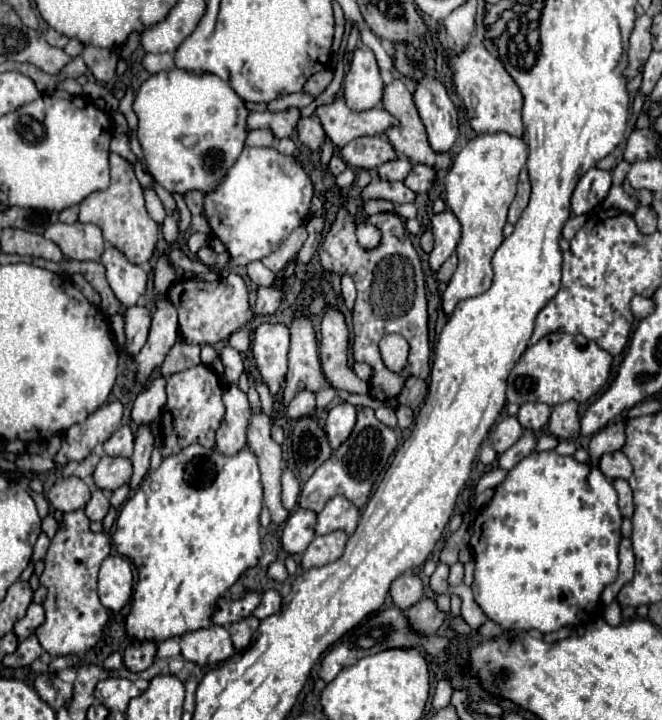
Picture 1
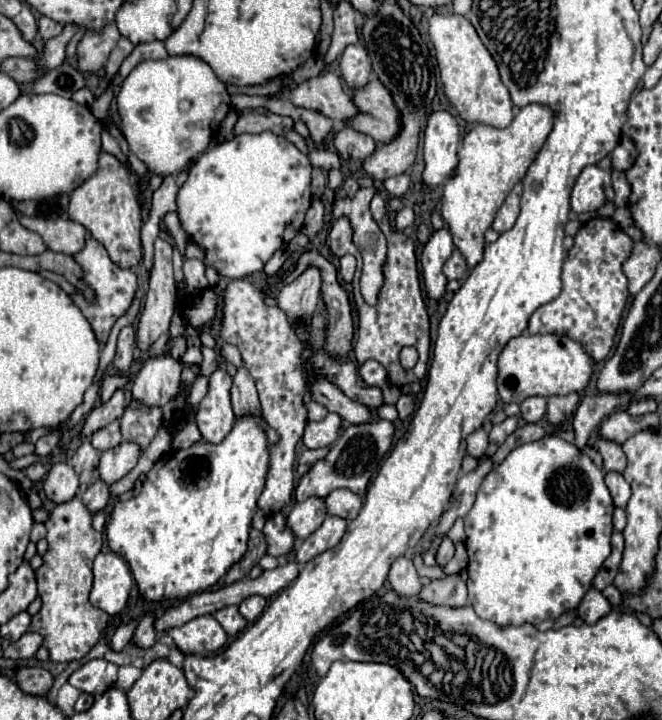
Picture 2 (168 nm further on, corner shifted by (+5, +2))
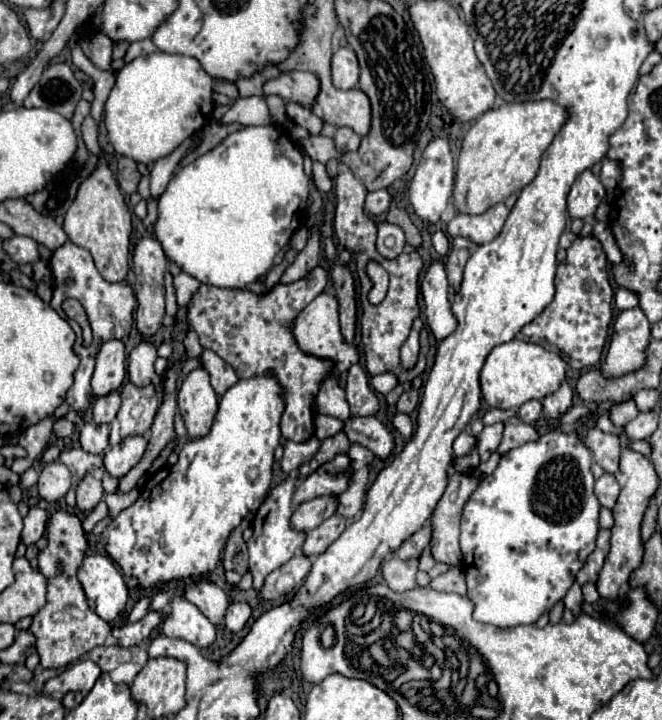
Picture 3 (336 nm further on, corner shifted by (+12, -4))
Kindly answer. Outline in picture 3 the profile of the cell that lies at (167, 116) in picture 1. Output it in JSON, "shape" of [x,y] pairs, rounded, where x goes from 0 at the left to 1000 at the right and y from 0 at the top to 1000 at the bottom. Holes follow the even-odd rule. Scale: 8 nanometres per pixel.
{"shape":[[[233,72],[187,89],[175,100],[172,122],[157,147],[157,172],[172,208],[215,228],[254,217],[317,164],[323,153],[320,119],[323,111],[287,78]]]}

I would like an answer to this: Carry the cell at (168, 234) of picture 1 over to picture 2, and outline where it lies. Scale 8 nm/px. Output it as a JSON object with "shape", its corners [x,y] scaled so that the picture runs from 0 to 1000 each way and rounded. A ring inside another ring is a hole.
{"shape":[[[237,331],[234,333],[234,364],[231,364],[231,375],[228,375],[228,386],[225,386],[225,403],[219,408],[219,419],[216,419],[216,433],[210,442],[210,453],[207,453],[207,481],[210,486],[225,486],[228,478],[255,458],[258,442],[264,436],[264,419],[267,419],[267,400],[264,400],[264,386],[261,386],[261,369],[258,369],[258,353],[261,344],[252,333]]]}

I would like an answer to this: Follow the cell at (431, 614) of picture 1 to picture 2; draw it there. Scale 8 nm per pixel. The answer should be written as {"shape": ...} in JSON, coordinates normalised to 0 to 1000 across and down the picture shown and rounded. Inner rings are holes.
{"shape":[[[681,797],[672,806],[654,806],[648,814],[639,814],[633,822],[633,833],[651,836],[657,842],[705,842],[705,817],[693,797]]]}

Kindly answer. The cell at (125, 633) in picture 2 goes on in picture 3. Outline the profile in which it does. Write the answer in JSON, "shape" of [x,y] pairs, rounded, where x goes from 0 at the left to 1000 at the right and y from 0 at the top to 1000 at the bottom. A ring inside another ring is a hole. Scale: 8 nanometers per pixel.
{"shape":[[[218,828],[218,831],[211,831],[208,836],[205,836],[205,842],[199,844],[199,850],[196,850],[196,856],[193,856],[193,864],[208,864],[215,856],[221,856],[227,850],[227,831],[224,828]]]}

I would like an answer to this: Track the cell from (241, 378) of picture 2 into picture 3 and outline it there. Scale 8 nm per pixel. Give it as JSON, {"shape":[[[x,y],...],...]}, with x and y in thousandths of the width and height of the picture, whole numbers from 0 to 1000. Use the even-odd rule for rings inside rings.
{"shape":[[[308,486],[302,492],[302,503],[305,503],[305,511],[314,517],[317,522],[317,533],[320,539],[326,542],[329,550],[335,550],[350,533],[360,531],[360,522],[356,517],[350,514],[347,506],[341,506],[332,494],[326,494],[320,486]]]}

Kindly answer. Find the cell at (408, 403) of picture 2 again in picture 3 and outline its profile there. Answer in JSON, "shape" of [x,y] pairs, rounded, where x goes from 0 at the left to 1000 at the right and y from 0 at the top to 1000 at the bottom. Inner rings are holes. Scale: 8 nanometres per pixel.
{"shape":[[[613,542],[613,544],[604,550],[604,556],[601,556],[598,567],[601,567],[601,572],[622,575],[622,572],[628,569],[628,564],[631,564],[631,556],[634,556],[631,542]]]}

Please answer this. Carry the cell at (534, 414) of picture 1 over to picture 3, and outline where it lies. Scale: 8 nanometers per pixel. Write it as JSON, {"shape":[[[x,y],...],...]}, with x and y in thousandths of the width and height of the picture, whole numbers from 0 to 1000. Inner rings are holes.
{"shape":[[[798,556],[782,569],[782,581],[795,589],[807,589],[816,581],[816,575],[819,575],[819,558],[816,556]]]}

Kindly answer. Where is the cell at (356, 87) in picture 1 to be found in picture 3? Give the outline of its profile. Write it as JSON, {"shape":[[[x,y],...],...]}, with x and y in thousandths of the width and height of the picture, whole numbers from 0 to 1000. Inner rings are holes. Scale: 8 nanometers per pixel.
{"shape":[[[511,67],[502,78],[502,117],[514,125],[529,125],[541,119],[541,83],[532,67]]]}

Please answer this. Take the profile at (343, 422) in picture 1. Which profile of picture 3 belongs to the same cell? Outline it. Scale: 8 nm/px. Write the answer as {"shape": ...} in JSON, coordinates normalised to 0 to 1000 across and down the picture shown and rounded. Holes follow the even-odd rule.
{"shape":[[[477,606],[468,608],[468,611],[462,611],[462,614],[456,614],[456,617],[447,617],[447,614],[438,614],[438,611],[435,611],[435,614],[429,617],[429,636],[426,636],[426,642],[423,642],[426,653],[429,653],[432,658],[450,653],[459,642],[465,642],[465,639],[477,631],[480,619],[483,619],[483,611],[480,611]]]}

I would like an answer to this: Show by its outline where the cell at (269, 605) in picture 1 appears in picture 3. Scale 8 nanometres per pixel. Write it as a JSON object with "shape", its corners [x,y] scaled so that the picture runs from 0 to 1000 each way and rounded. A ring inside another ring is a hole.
{"shape":[[[350,836],[350,839],[341,844],[341,856],[338,856],[341,872],[344,872],[347,878],[363,878],[363,875],[372,869],[378,853],[381,853],[381,847],[378,847],[375,839],[369,839],[369,836]]]}

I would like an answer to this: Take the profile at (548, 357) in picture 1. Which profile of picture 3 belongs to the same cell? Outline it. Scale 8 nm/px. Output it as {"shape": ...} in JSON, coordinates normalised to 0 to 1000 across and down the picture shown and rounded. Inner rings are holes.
{"shape":[[[782,469],[749,481],[725,517],[725,539],[728,539],[728,553],[737,558],[740,567],[755,567],[755,569],[782,569],[792,558],[798,556],[819,556],[822,550],[840,544],[846,531],[852,528],[855,519],[855,503],[819,483],[816,478],[798,478]]]}

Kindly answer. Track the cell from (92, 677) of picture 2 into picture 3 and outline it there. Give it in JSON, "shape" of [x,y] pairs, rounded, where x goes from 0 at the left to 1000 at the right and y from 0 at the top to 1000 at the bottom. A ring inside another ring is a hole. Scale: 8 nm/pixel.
{"shape":[[[124,917],[106,928],[100,928],[94,936],[76,942],[69,950],[66,950],[66,961],[79,964],[85,958],[91,961],[106,961],[106,958],[115,958],[115,961],[124,961],[124,964],[133,964],[145,947],[145,942],[154,936],[151,925],[139,917]]]}

